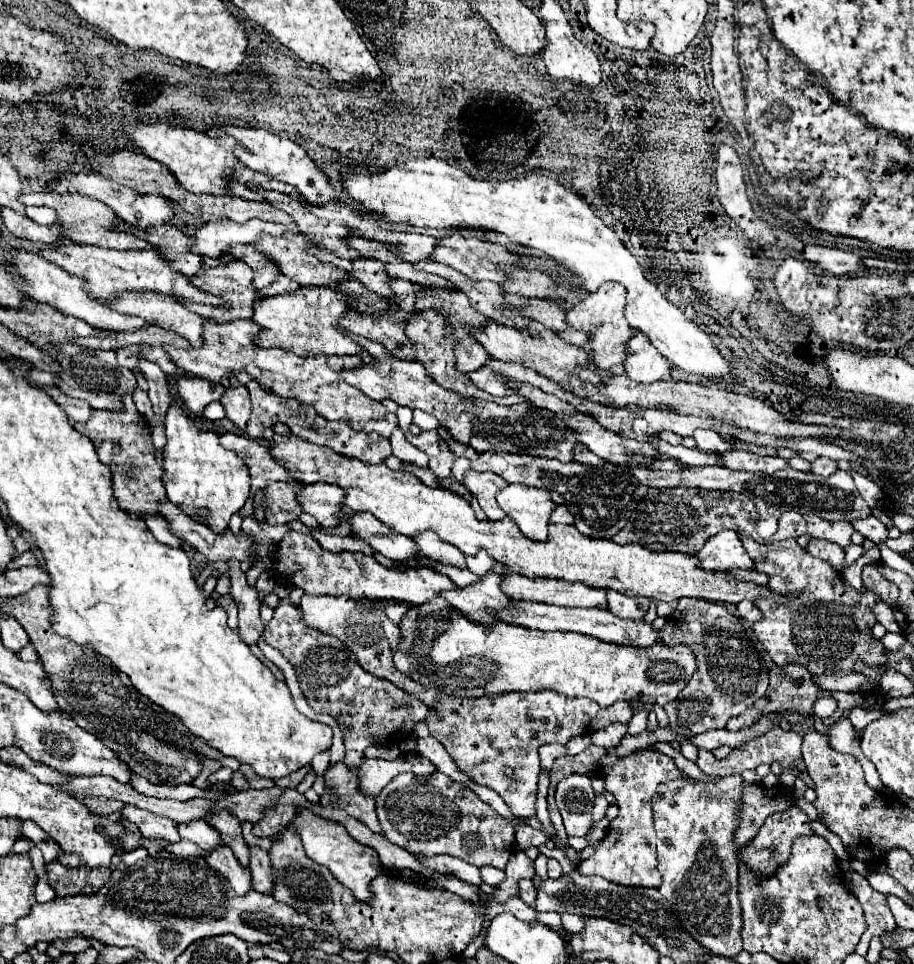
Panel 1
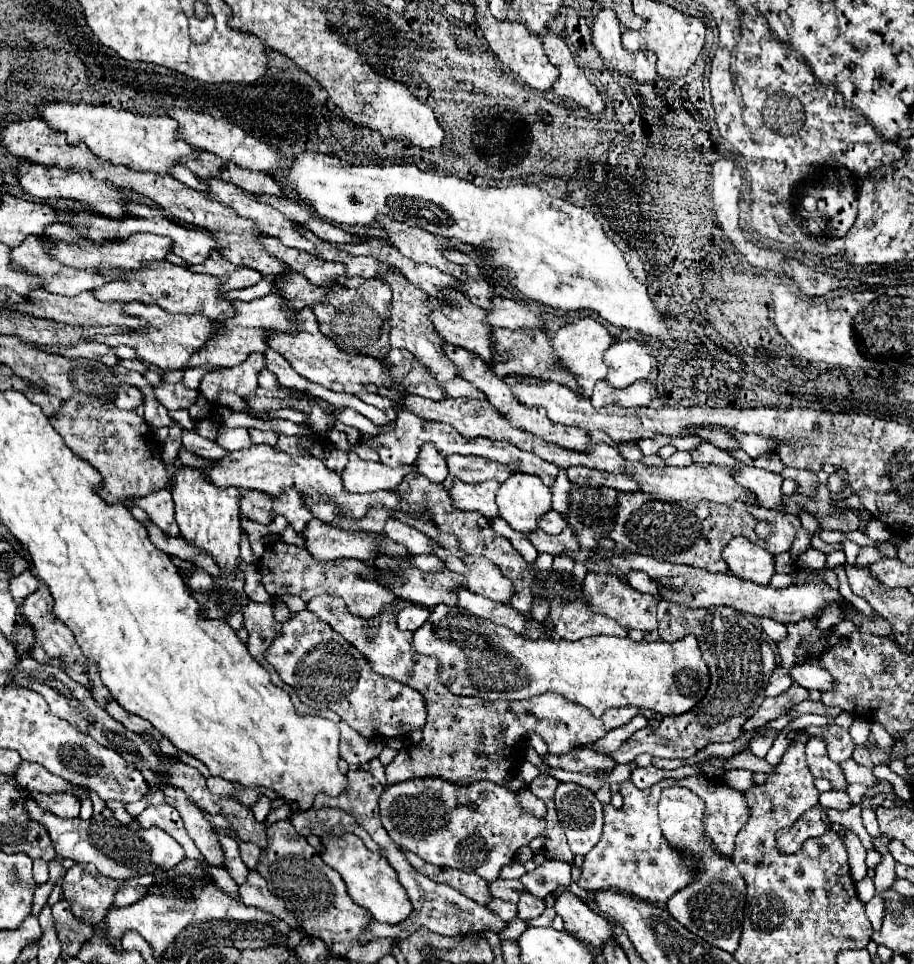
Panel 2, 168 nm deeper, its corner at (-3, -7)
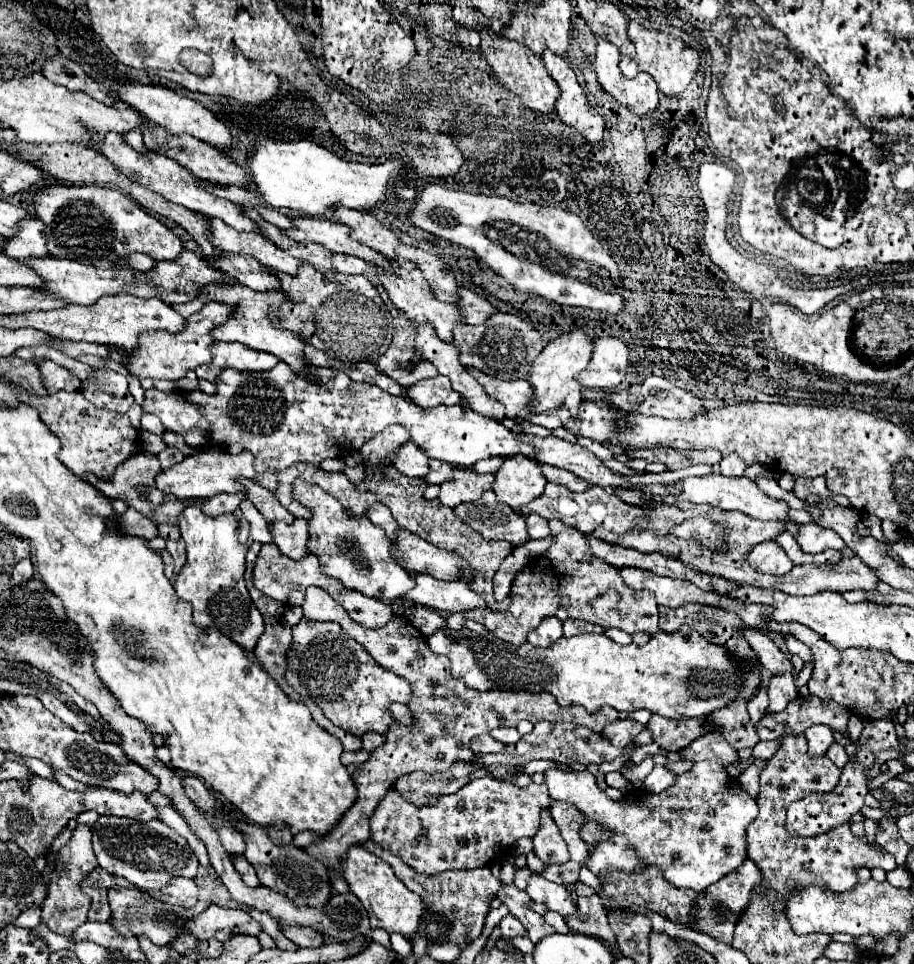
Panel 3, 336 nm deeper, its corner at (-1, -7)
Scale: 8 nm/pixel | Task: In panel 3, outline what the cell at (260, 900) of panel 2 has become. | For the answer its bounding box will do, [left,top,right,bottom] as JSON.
[282,926,326,948]

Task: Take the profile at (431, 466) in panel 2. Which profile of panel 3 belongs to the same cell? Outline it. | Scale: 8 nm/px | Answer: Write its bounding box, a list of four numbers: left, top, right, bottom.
[392,442,428,478]

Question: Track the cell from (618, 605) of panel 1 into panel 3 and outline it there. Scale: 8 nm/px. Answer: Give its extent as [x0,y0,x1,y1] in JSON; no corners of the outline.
[464,520,658,644]

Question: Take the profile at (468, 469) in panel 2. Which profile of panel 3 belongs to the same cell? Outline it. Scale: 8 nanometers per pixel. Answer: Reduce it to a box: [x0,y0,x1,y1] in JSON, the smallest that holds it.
[424,460,454,484]

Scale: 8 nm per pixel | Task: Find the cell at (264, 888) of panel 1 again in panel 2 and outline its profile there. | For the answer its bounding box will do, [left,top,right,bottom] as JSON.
[240,842,260,870]

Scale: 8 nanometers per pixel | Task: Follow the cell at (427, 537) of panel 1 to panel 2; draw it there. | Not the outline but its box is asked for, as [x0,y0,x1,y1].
[384,522,434,554]

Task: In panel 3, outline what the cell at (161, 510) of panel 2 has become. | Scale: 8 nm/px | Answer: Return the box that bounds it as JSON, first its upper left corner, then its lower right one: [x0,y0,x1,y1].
[84,450,164,516]

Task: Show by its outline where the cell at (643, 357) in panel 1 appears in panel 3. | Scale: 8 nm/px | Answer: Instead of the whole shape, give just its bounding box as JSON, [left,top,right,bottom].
[576,338,630,388]

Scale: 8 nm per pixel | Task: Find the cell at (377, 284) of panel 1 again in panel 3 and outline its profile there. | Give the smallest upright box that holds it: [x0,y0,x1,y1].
[204,216,300,274]

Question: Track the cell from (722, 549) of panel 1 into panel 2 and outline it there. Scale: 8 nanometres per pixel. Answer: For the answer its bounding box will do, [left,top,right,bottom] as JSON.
[722,536,774,584]

